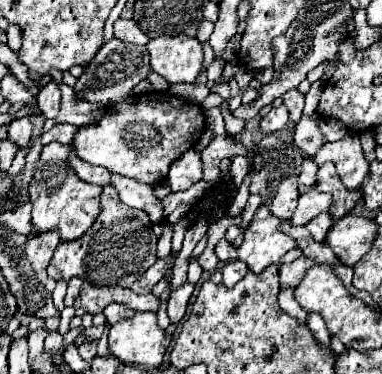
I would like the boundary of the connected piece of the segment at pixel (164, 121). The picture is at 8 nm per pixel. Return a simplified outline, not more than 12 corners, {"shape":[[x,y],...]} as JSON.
{"shape":[[167,92],[77,128],[89,164],[155,184],[201,138],[197,104]]}

